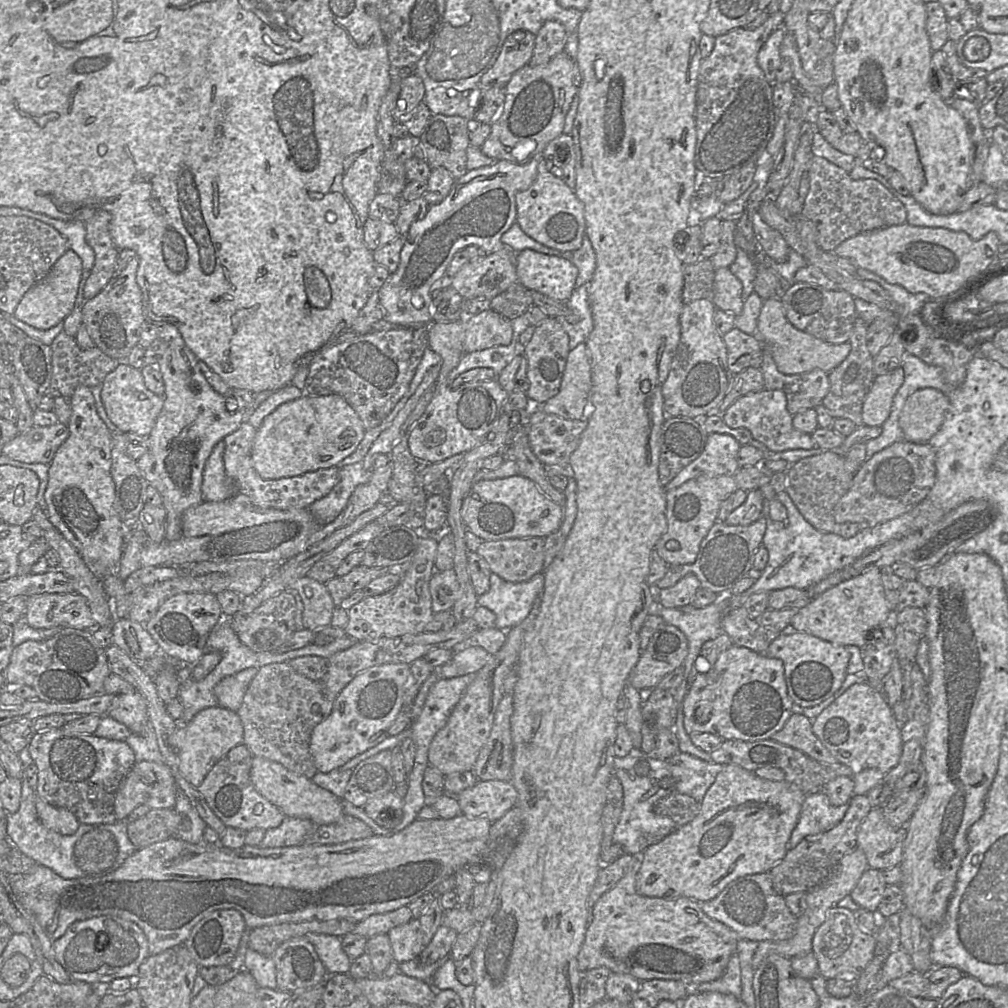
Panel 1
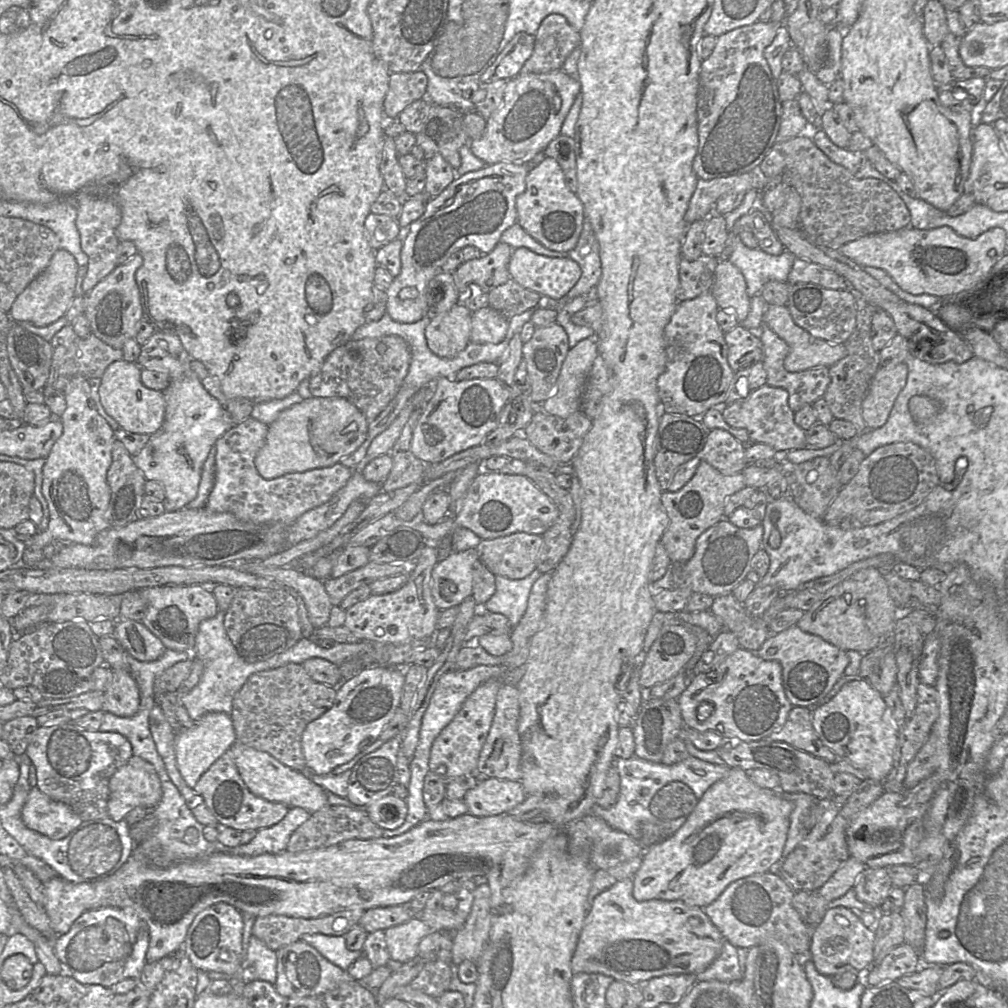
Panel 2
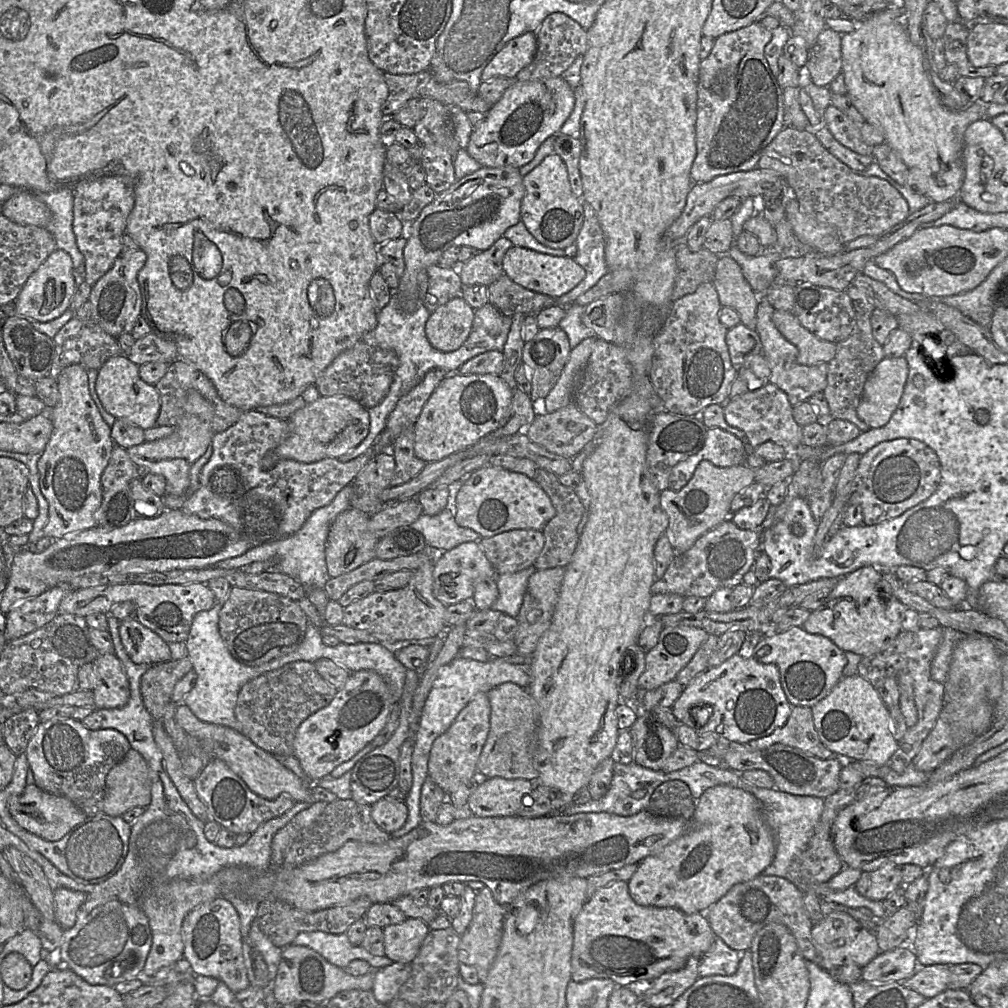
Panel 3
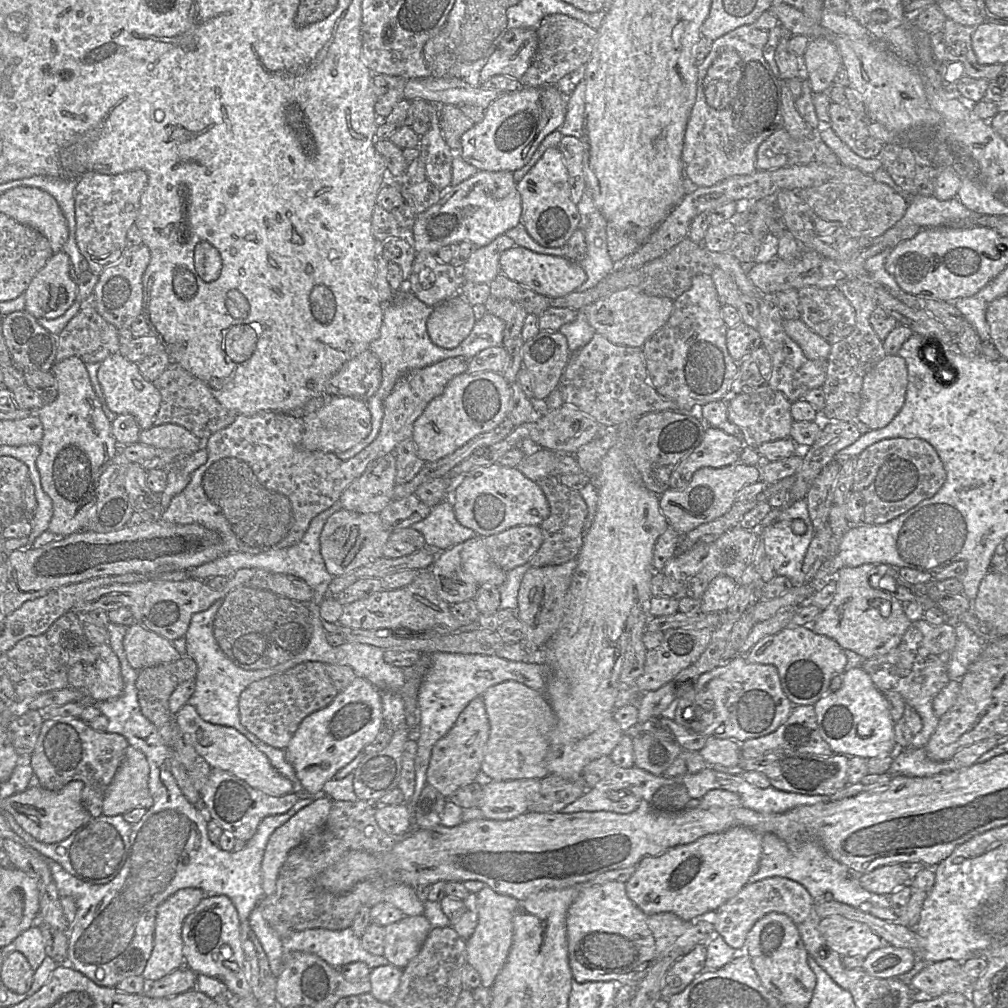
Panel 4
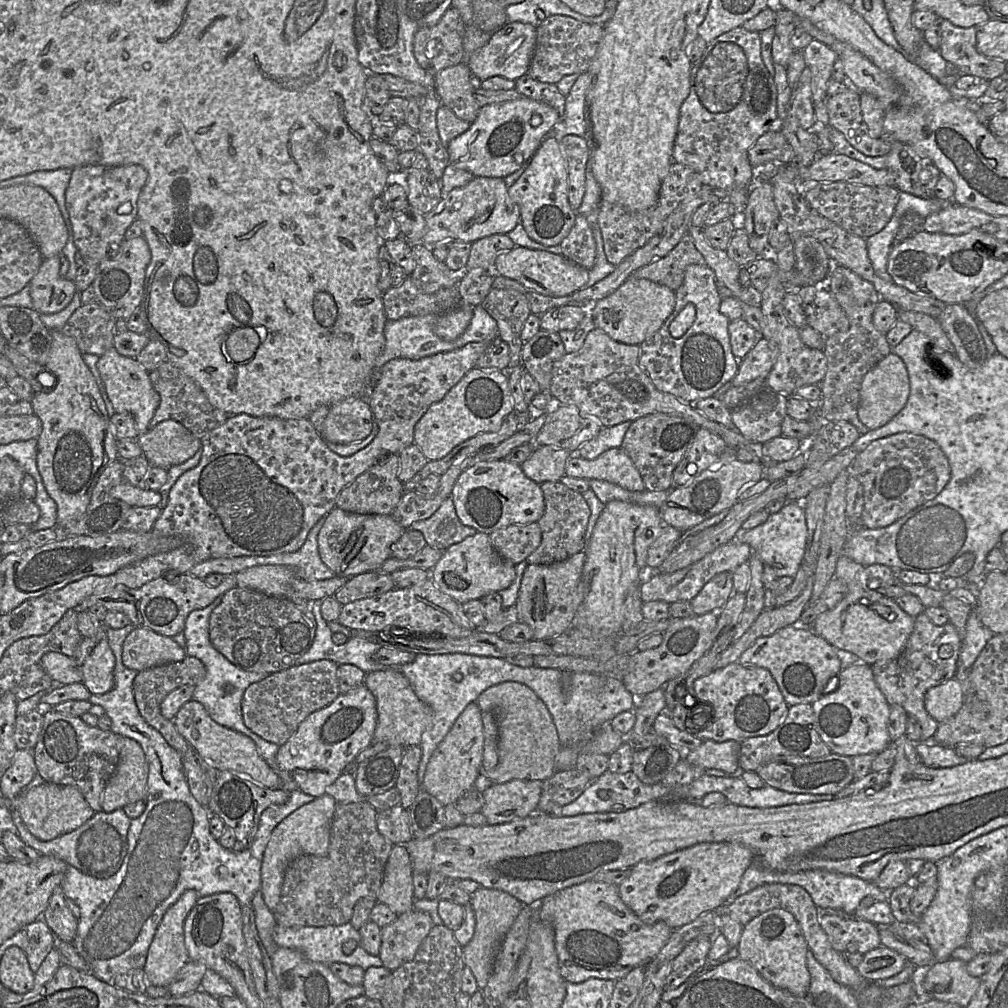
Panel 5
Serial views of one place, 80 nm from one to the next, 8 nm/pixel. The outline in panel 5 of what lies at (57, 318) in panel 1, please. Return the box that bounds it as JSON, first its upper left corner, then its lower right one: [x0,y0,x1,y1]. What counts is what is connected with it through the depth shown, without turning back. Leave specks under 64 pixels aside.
[29,256,76,314]

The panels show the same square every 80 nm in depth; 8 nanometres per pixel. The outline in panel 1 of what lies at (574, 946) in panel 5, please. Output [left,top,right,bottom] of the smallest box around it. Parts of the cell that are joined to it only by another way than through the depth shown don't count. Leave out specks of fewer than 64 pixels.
[577,867,739,985]

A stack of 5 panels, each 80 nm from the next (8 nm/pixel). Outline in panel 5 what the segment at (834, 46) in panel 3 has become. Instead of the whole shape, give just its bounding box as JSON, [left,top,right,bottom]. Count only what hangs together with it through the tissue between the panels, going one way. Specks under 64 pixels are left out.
[802,39,838,105]

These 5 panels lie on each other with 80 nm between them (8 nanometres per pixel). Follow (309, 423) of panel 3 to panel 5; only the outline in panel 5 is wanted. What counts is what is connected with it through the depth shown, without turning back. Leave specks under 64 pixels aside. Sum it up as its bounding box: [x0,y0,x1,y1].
[321,397,373,443]

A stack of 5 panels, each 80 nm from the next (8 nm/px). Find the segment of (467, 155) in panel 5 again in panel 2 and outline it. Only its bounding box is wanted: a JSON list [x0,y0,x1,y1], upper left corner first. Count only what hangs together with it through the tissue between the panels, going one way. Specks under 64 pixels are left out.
[469,69,580,165]

